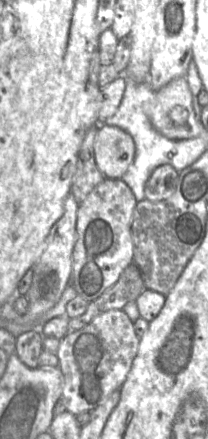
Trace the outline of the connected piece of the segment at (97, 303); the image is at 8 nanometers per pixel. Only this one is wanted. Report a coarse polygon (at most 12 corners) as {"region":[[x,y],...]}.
{"region":[[130,264],[111,288],[69,320],[68,334],[103,311],[122,310],[145,289],[142,272]]}

